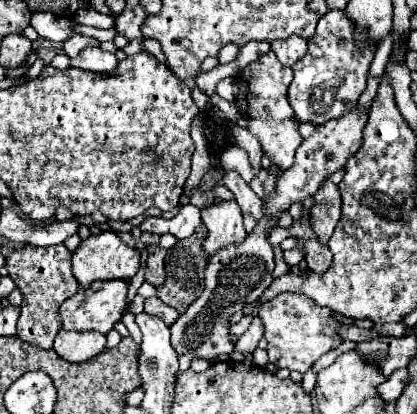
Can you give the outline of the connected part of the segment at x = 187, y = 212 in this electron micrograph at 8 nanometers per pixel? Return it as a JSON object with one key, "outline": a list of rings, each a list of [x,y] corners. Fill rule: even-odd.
{"outline":[[[186,204],[182,210],[166,220],[166,218],[146,218],[140,226],[144,232],[154,232],[154,234],[172,234],[174,238],[188,238],[194,234],[194,230],[202,224],[200,220],[200,208]]]}

